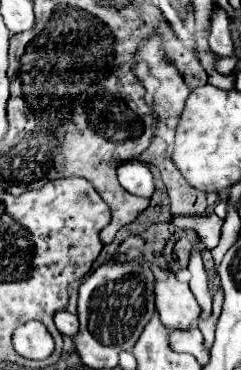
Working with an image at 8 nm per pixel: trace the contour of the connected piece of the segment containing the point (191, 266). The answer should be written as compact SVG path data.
M197 248L191 250L191 258L189 258L187 269L191 273L191 279L189 281L190 290L202 308L200 318L207 319L212 312L213 300L209 291L208 276L203 265L201 252Z

